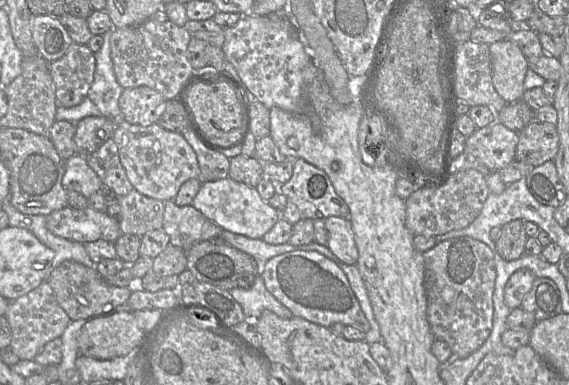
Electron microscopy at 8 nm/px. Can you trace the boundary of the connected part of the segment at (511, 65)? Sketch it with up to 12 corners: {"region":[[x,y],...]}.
{"region":[[509,40],[489,45],[491,77],[506,103],[522,100],[528,59]]}

